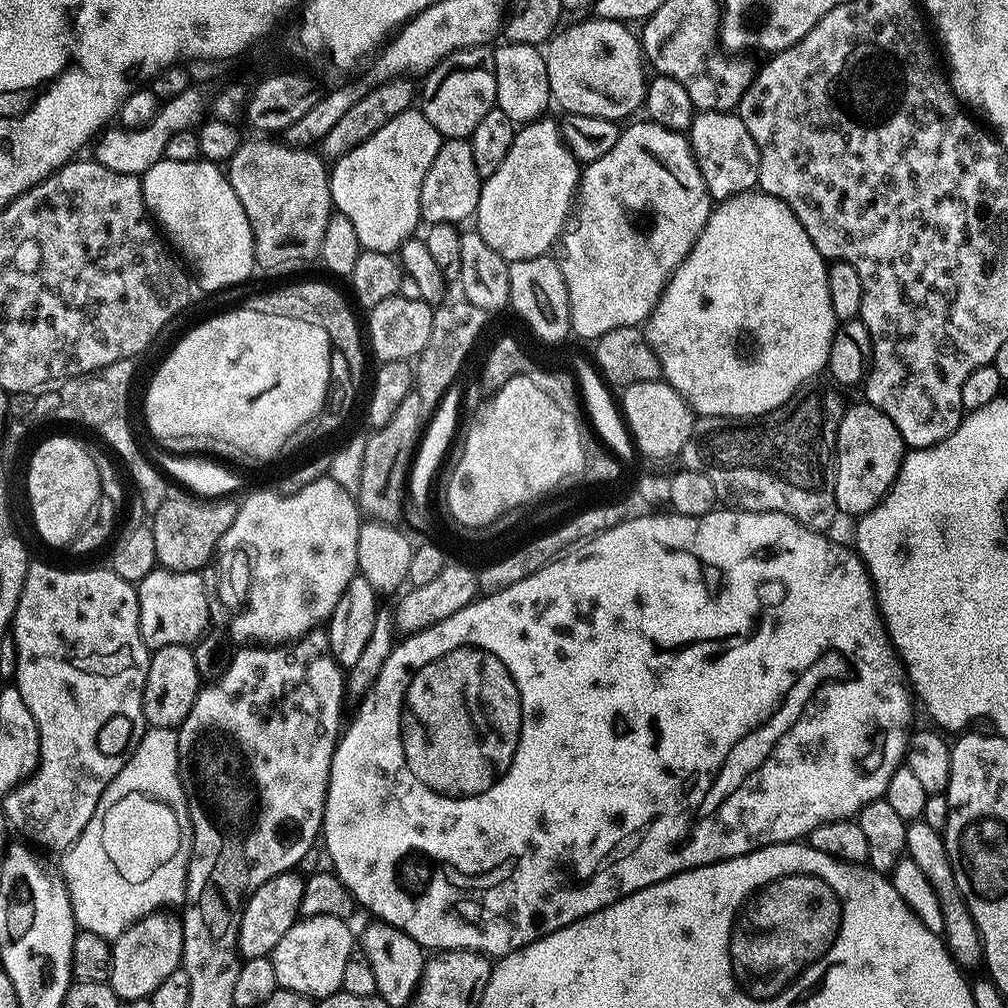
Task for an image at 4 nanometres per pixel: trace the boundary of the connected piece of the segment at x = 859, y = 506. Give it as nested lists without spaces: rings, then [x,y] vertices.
[[[867,402],[852,404],[843,409],[840,425],[836,431],[836,506],[842,513],[849,512],[854,518],[860,518],[872,511],[883,500],[884,495],[892,489],[896,475],[904,464],[906,445],[902,434],[898,434],[898,426],[882,414],[874,405]]]

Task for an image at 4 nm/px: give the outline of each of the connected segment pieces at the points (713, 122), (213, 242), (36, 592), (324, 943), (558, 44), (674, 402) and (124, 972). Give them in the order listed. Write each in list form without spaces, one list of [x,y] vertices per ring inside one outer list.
[[[697,111],[690,129],[692,157],[696,160],[708,195],[713,201],[728,200],[739,192],[751,192],[760,183],[760,155],[746,122],[735,111],[702,112]]]
[[[162,158],[144,172],[142,183],[145,209],[158,224],[160,219],[159,227],[166,236],[168,231],[167,239],[184,251],[185,258],[192,263],[195,283],[197,280],[206,291],[216,292],[242,283],[251,274],[256,255],[250,222],[227,175],[215,163],[203,158],[186,162]]]
[[[32,562],[28,565],[28,573],[24,579],[20,601],[12,616],[10,635],[17,650],[14,686],[22,694],[22,702],[26,702],[30,714],[34,714],[34,722],[38,726],[38,734],[40,735],[40,764],[35,772],[19,788],[15,789],[14,794],[3,797],[4,812],[2,812],[3,819],[7,820],[15,831],[17,828],[25,836],[25,838],[23,837],[25,841],[33,840],[36,844],[64,844],[63,846],[68,846],[73,840],[79,838],[86,830],[86,822],[90,822],[106,786],[110,786],[110,782],[114,782],[118,770],[122,770],[122,766],[126,766],[137,742],[146,731],[144,687],[148,677],[150,649],[144,645],[144,639],[140,633],[140,607],[136,594],[137,589],[133,584],[118,578],[118,574],[114,574],[111,567],[108,566],[88,568],[85,572],[67,572],[64,568],[51,568],[48,564]]]
[[[306,916],[297,919],[286,930],[282,942],[270,957],[277,985],[298,990],[313,998],[323,998],[341,991],[342,973],[346,962],[354,955],[354,932],[348,929],[348,920],[333,916]]]
[[[591,19],[561,27],[546,45],[544,61],[552,98],[565,113],[620,122],[631,112],[639,113],[644,103],[642,44],[627,23]]]
[[[663,379],[638,382],[623,389],[622,415],[635,447],[652,460],[664,460],[667,456],[679,457],[692,433],[694,413],[687,400]]]
[[[157,910],[150,916],[144,916],[131,924],[112,944],[112,963],[110,965],[110,983],[121,1000],[133,1000],[143,996],[151,997],[159,983],[174,970],[181,967],[184,959],[184,926],[179,915],[167,916],[167,911]]]

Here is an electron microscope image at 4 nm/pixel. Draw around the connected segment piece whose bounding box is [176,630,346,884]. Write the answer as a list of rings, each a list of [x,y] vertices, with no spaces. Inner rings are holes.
[[[313,630],[307,636],[295,641],[291,646],[244,646],[219,675],[218,681],[211,686],[201,687],[196,696],[190,714],[180,723],[176,745],[180,764],[252,764],[256,776],[260,778],[260,790],[264,800],[264,810],[260,816],[258,832],[248,842],[248,852],[260,860],[260,880],[263,884],[283,872],[289,872],[297,867],[296,863],[308,852],[312,843],[317,843],[324,826],[324,803],[328,797],[328,775],[332,765],[332,755],[336,749],[336,741],[342,735],[340,729],[340,706],[346,702],[346,676],[328,648],[328,634],[324,630]]]

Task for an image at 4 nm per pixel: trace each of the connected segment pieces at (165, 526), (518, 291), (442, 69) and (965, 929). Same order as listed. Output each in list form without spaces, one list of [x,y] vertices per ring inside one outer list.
[[[183,494],[184,496],[169,495],[158,507],[155,515],[151,517],[150,527],[154,534],[154,550],[159,567],[166,568],[170,572],[200,572],[208,563],[213,563],[217,555],[220,540],[230,530],[230,526],[236,517],[237,505],[231,504],[231,499],[201,499],[192,494]]]
[[[551,255],[535,256],[525,260],[513,260],[510,270],[510,308],[524,319],[524,324],[540,340],[556,344],[572,332],[570,302],[564,275],[560,269],[559,259]]]
[[[477,46],[451,52],[423,77],[424,89],[418,92],[418,108],[440,131],[441,137],[463,140],[496,107],[496,61],[491,47]]]
[[[923,822],[909,823],[906,830],[906,856],[907,859],[918,862],[922,874],[926,874],[927,881],[934,888],[934,894],[938,896],[944,919],[942,939],[948,945],[948,952],[953,960],[964,970],[981,967],[984,958],[984,944],[980,941],[980,931],[966,906],[962,890],[958,890],[958,882],[954,878],[954,870],[944,845],[943,835],[930,830],[930,826],[926,826]]]

